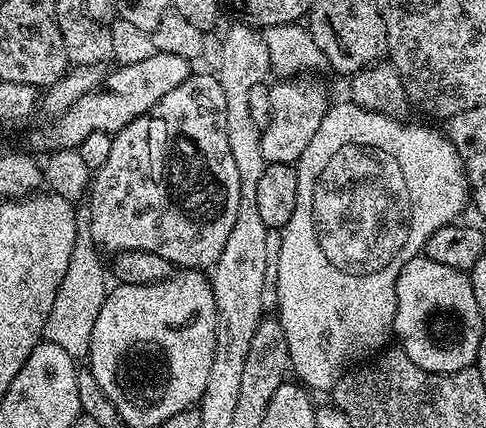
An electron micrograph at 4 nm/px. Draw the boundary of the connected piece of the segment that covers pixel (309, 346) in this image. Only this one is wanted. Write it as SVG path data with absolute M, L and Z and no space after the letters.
M343 101L329 106L322 117L322 125L306 145L302 157L296 162L298 177L298 205L294 205L294 217L279 232L280 248L274 251L274 283L276 279L276 307L282 329L286 333L286 345L290 349L291 370L303 386L313 392L327 392L337 383L344 372L353 365L375 356L381 349L389 346L388 338L393 338L396 325L396 282L402 269L411 259L423 252L430 233L442 225L455 223L461 218L460 210L469 202L468 178L464 176L464 167L460 163L454 145L448 140L443 130L435 131L432 127L423 127L420 123L400 123L399 118L362 109L356 103Z

